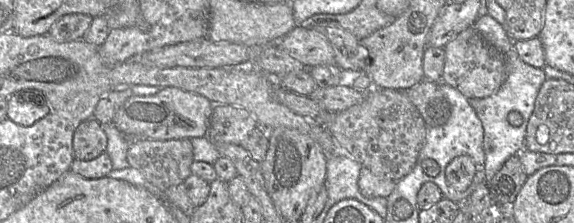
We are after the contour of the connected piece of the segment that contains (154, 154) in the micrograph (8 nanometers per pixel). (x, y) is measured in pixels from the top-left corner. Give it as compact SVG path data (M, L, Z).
M140 139L130 141L126 154L130 167L139 170L143 176L160 190L181 184L191 173L193 159L193 145L191 139L154 140Z

